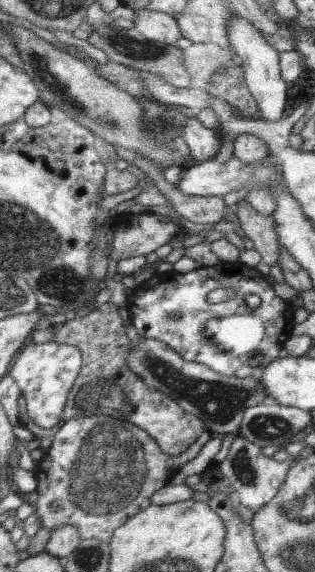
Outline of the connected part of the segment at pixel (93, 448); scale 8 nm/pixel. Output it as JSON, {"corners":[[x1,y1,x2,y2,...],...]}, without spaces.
{"corners":[[85,414,69,419,57,429,51,446,38,460,35,471,40,477,36,491,38,501,34,511,41,517,43,528,51,533,62,526,72,526,82,541,98,539,99,542,110,543,113,533,122,527,127,520,132,519,140,511,149,507,151,495,165,487,181,467,199,454,201,448,211,437,210,431,205,431,197,437,197,441,188,447,186,454,172,456,163,453,147,431,128,422,123,417,112,421,107,416]]}

